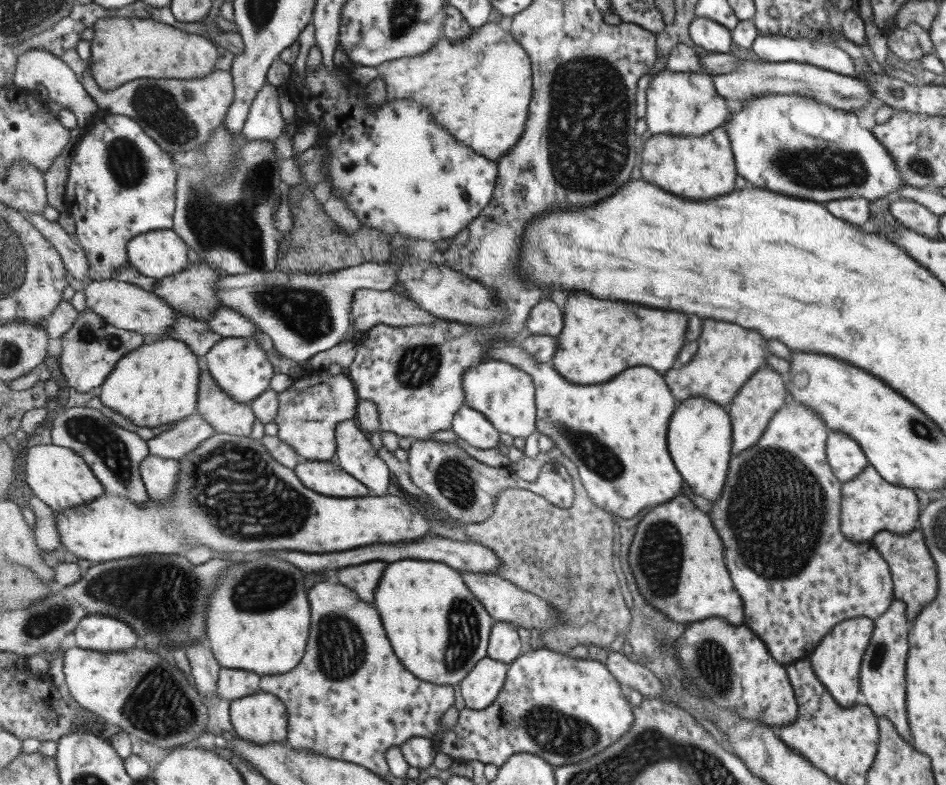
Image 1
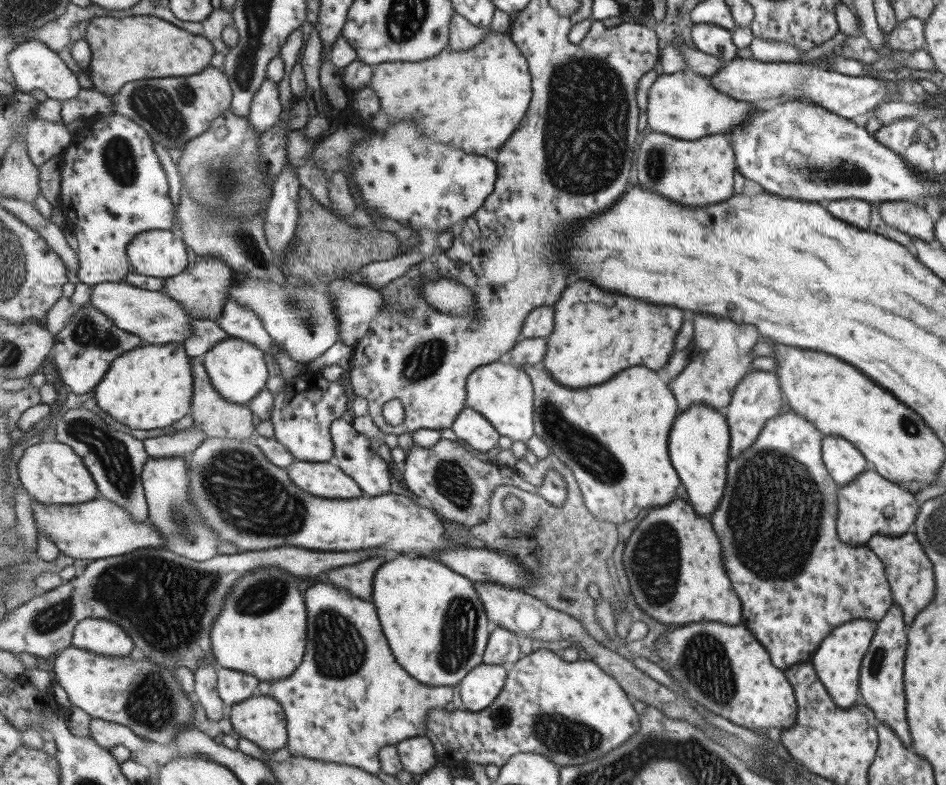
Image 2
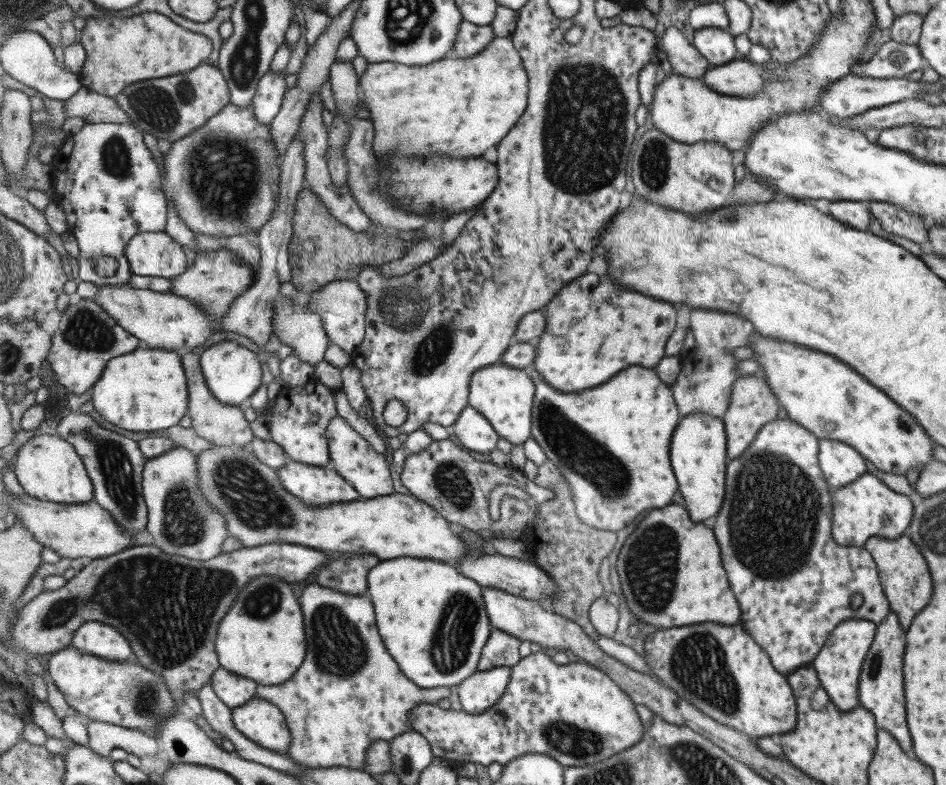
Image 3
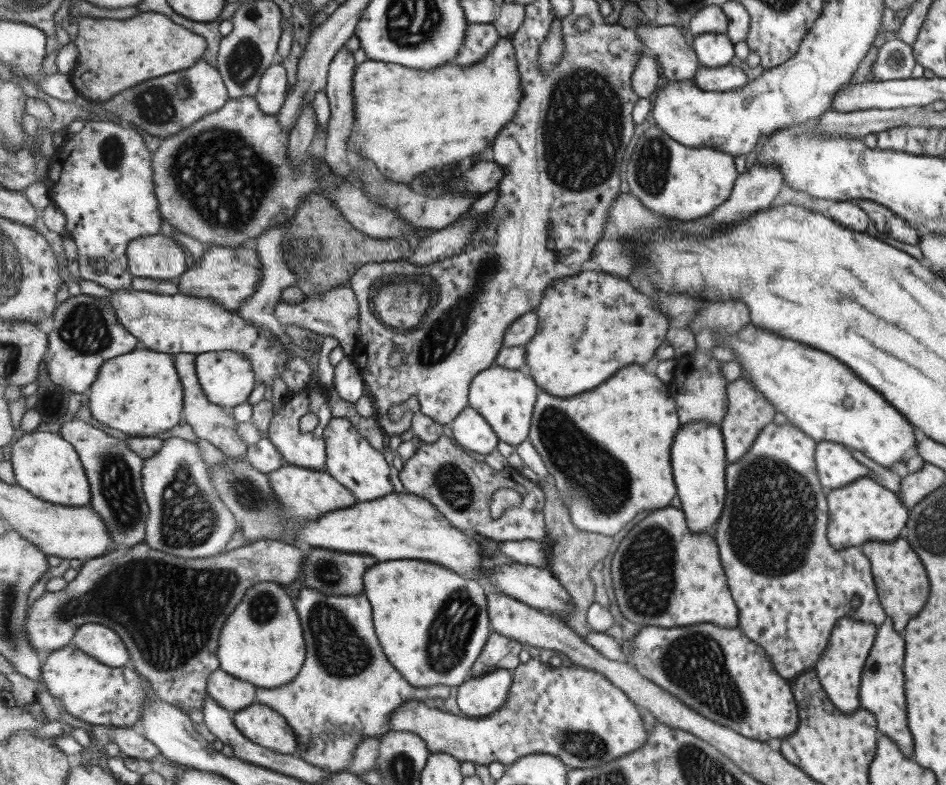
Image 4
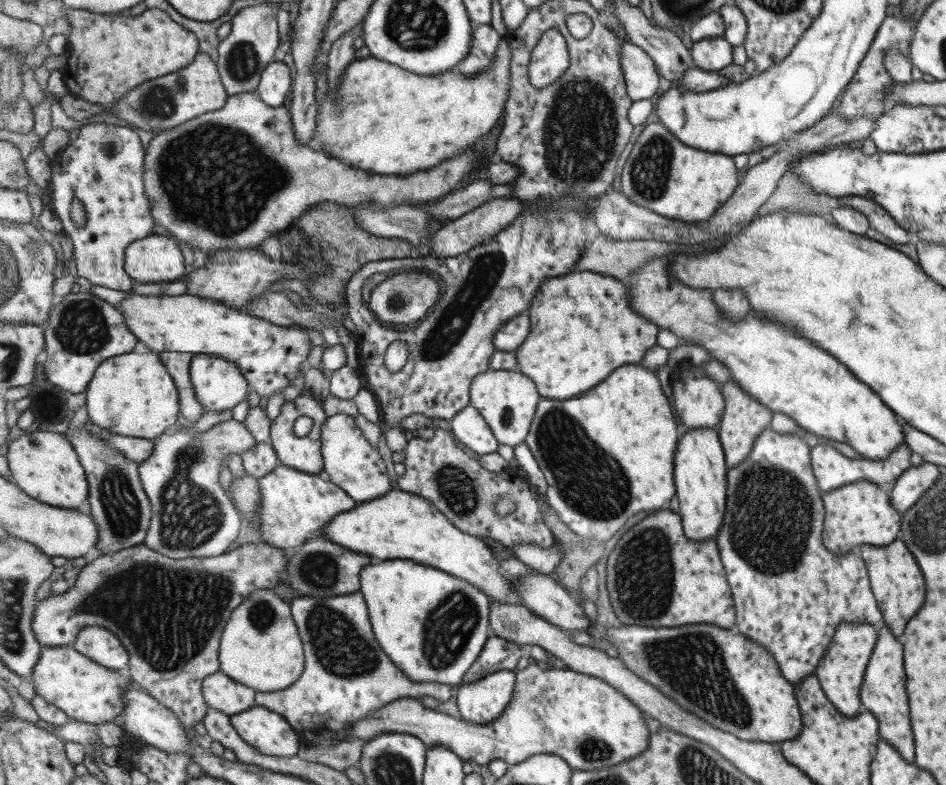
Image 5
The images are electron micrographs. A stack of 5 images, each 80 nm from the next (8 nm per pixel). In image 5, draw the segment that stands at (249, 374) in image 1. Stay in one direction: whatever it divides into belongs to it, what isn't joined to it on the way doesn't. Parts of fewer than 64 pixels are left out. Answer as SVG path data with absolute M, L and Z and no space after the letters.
M195 355L190 371L197 398L206 410L231 410L251 392L246 375L227 359Z

